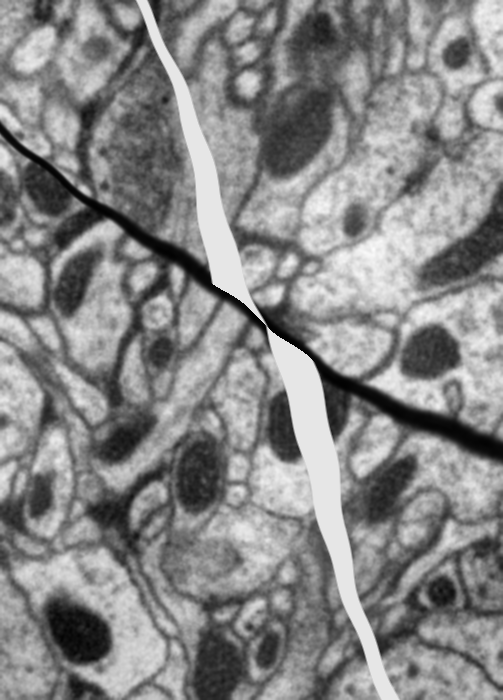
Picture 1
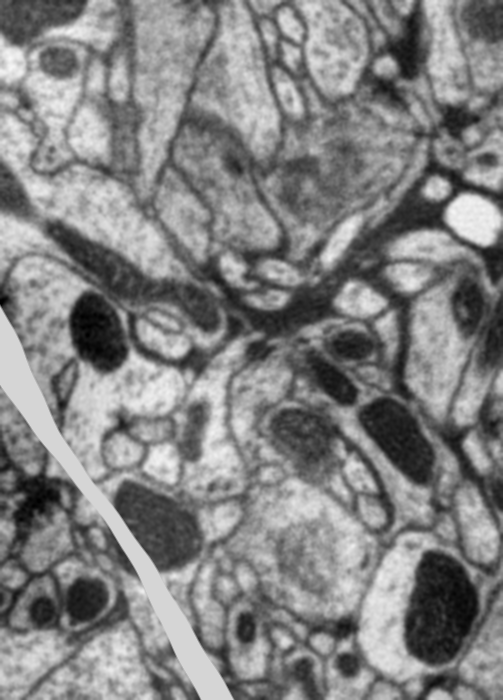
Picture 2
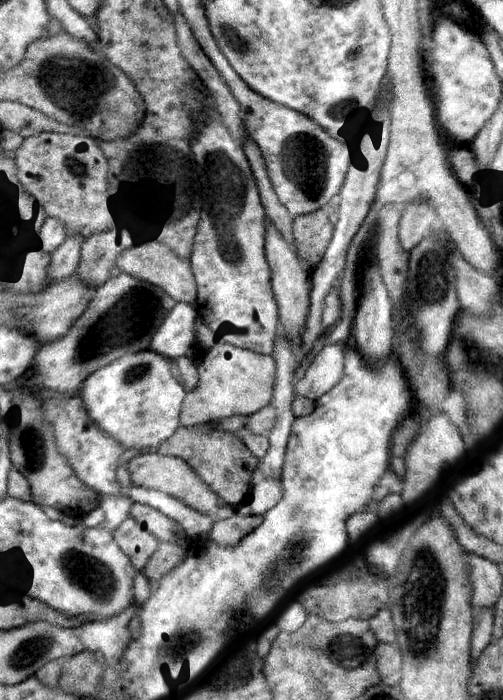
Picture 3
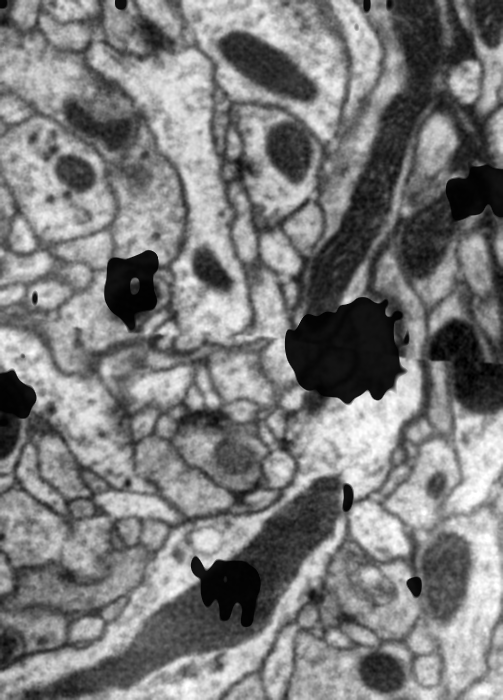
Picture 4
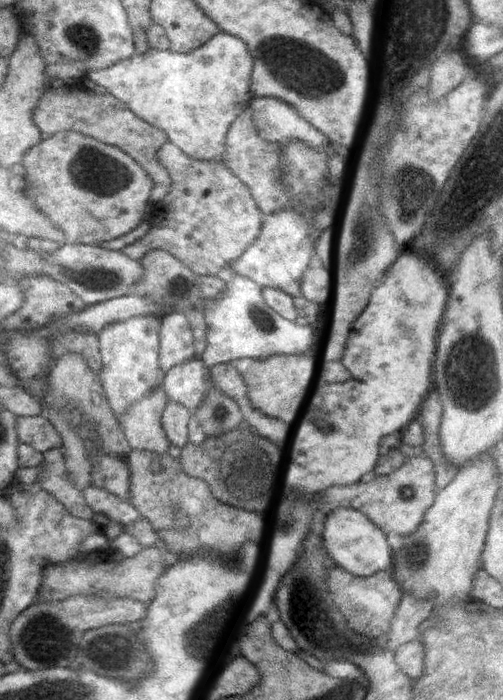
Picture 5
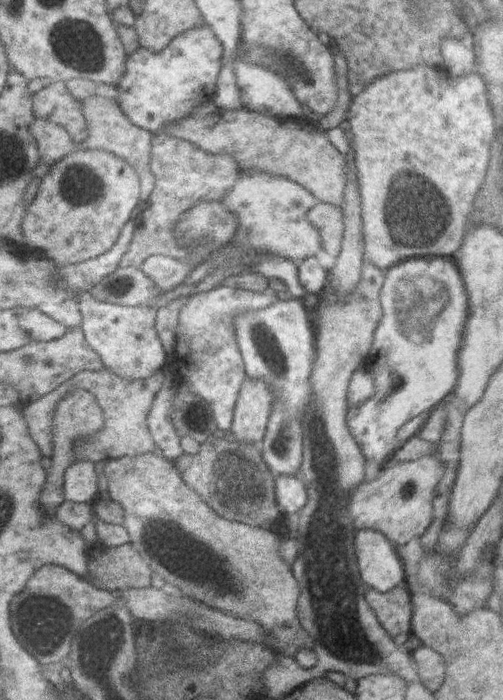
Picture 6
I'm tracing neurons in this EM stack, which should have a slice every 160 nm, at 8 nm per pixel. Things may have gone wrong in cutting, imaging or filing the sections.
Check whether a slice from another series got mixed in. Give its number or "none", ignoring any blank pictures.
none

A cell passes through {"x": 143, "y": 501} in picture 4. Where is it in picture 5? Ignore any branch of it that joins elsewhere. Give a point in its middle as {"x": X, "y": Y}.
{"x": 105, "y": 503}

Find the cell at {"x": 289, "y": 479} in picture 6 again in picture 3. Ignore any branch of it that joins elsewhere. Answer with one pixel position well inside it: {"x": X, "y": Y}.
{"x": 268, "y": 492}

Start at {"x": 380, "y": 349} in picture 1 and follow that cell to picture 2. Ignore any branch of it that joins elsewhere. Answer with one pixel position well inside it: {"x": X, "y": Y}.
{"x": 175, "y": 348}

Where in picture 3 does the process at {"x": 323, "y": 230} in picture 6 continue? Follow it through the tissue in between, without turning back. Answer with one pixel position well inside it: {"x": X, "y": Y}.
{"x": 312, "y": 233}

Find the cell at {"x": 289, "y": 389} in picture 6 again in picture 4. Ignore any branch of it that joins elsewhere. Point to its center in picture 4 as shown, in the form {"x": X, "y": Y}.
{"x": 173, "y": 91}

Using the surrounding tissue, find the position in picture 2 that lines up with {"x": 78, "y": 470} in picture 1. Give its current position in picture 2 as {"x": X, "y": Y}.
{"x": 438, "y": 476}

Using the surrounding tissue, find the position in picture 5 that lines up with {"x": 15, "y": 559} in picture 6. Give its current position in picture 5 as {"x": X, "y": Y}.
{"x": 20, "y": 569}

